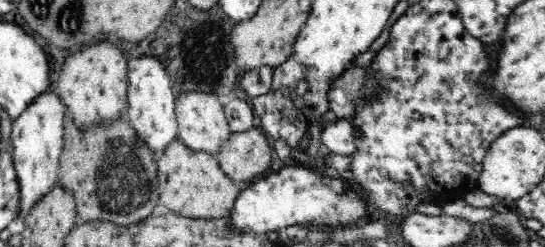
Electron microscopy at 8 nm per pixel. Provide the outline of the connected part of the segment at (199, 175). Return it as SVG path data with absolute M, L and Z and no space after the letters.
M181 138L172 139L156 156L159 204L193 218L225 218L233 213L239 187L221 169L214 154L189 149Z

